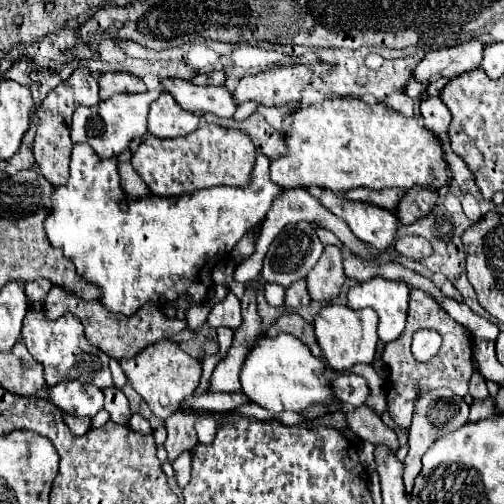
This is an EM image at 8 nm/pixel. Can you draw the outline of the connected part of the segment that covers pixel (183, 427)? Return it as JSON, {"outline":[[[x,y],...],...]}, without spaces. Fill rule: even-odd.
{"outline":[[[176,412],[170,416],[170,420],[164,422],[168,430],[168,438],[164,442],[164,448],[168,452],[168,462],[174,462],[182,452],[190,452],[196,444],[196,432],[194,432],[194,416],[192,414],[182,414]]]}

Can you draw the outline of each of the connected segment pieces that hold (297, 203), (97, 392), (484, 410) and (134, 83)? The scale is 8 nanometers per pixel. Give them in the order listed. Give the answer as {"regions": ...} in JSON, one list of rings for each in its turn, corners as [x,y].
{"regions":[[[[284,188],[282,190],[282,196],[278,196],[278,200],[274,200],[274,208],[270,208],[270,212],[266,214],[266,218],[262,220],[262,226],[260,226],[260,234],[258,234],[258,242],[256,242],[256,252],[250,256],[250,258],[246,258],[238,268],[236,268],[236,272],[234,272],[234,278],[238,280],[238,282],[248,282],[250,278],[254,278],[254,272],[258,272],[260,268],[262,268],[262,260],[264,260],[264,256],[266,256],[266,250],[268,250],[268,246],[270,246],[270,242],[274,240],[274,236],[278,236],[278,232],[286,226],[286,224],[294,224],[294,222],[300,222],[300,220],[308,220],[308,222],[318,222],[318,226],[322,226],[322,228],[328,228],[328,230],[332,230],[344,244],[346,244],[346,248],[348,250],[352,250],[354,254],[358,254],[358,256],[362,256],[364,260],[374,260],[374,252],[366,246],[366,244],[362,244],[352,232],[350,232],[350,228],[338,218],[338,216],[334,216],[332,212],[326,212],[326,208],[322,208],[322,204],[318,204],[318,200],[306,190],[306,188]]],[[[64,380],[48,390],[50,402],[74,416],[94,416],[104,408],[104,392],[94,384],[82,384],[78,380]]],[[[484,400],[484,402],[474,402],[470,406],[470,416],[468,416],[468,422],[476,422],[476,420],[482,420],[482,418],[488,418],[488,416],[494,416],[496,410],[492,406],[492,400]]],[[[106,72],[98,78],[98,84],[102,100],[108,100],[112,94],[118,92],[146,92],[144,82],[128,72]]]]}

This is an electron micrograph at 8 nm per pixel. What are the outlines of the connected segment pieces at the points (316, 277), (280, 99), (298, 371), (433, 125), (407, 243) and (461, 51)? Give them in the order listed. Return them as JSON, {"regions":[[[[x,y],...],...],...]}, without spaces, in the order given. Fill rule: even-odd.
{"regions":[[[[326,246],[318,264],[306,276],[308,296],[316,302],[332,302],[344,284],[342,252],[336,246]]],[[[302,64],[270,68],[256,76],[244,76],[232,96],[236,104],[254,100],[264,106],[284,106],[300,102],[300,92],[310,84],[310,78],[312,72]]],[[[278,334],[276,338],[262,336],[258,338],[258,344],[250,348],[242,364],[240,384],[242,392],[268,412],[302,412],[316,402],[328,402],[334,398],[332,386],[322,374],[324,362],[312,356],[306,344],[292,334]]],[[[440,98],[422,100],[420,102],[420,114],[424,118],[426,128],[432,130],[436,136],[444,136],[448,132],[452,116]]],[[[402,236],[402,238],[396,240],[394,248],[402,256],[408,256],[408,258],[414,258],[414,260],[422,260],[422,258],[426,258],[426,256],[432,254],[430,242],[422,240],[420,236]]],[[[478,40],[432,50],[414,68],[412,72],[414,80],[418,82],[434,82],[438,78],[450,80],[454,76],[460,76],[462,72],[474,70],[480,66],[482,50],[484,50],[484,44]]]]}

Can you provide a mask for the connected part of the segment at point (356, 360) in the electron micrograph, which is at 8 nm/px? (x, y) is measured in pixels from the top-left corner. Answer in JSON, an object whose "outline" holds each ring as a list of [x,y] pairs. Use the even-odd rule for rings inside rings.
{"outline":[[[328,304],[318,310],[314,316],[314,334],[316,342],[324,352],[326,364],[334,370],[350,370],[354,364],[370,364],[374,360],[376,352],[376,326],[378,326],[378,316],[372,308],[362,308],[362,310],[352,310],[348,306],[340,304]]]}

